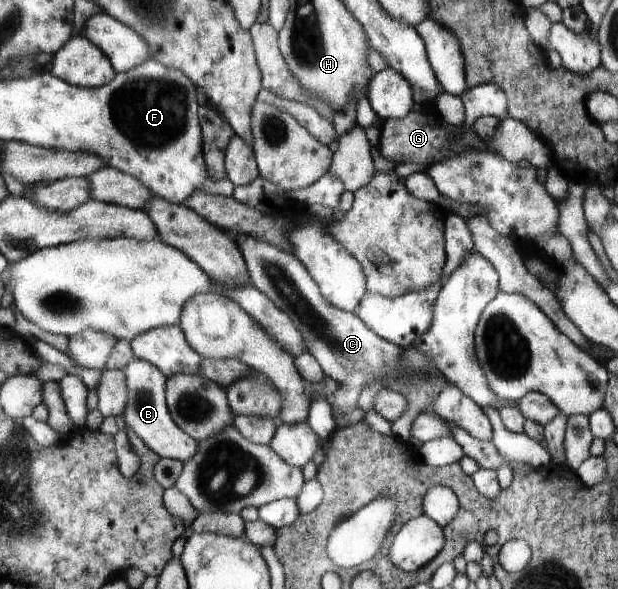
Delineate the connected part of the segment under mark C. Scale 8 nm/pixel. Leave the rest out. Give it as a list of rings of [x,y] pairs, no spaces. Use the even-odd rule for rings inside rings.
[[[225,230],[243,255],[251,274],[252,284],[263,294],[268,295],[279,310],[294,322],[300,330],[308,352],[317,360],[325,375],[339,384],[339,389],[331,396],[332,412],[335,415],[348,415],[353,412],[361,390],[374,378],[388,374],[393,387],[389,390],[403,394],[408,400],[408,408],[395,422],[392,422],[393,434],[404,443],[410,442],[411,433],[406,431],[412,420],[447,386],[453,385],[443,377],[423,379],[422,377],[403,377],[400,374],[402,348],[379,338],[365,323],[352,312],[333,306],[324,296],[306,266],[291,252],[262,241],[253,235],[236,235]]]

